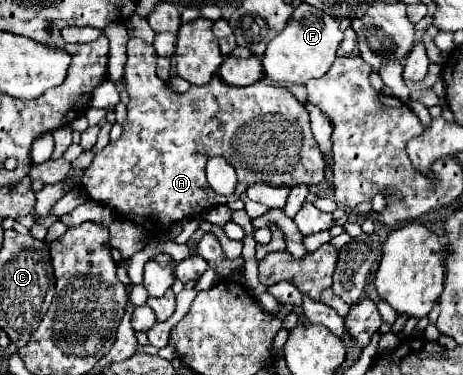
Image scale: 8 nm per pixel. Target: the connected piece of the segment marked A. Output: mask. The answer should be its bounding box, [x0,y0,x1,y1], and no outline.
[80,39,326,235]

